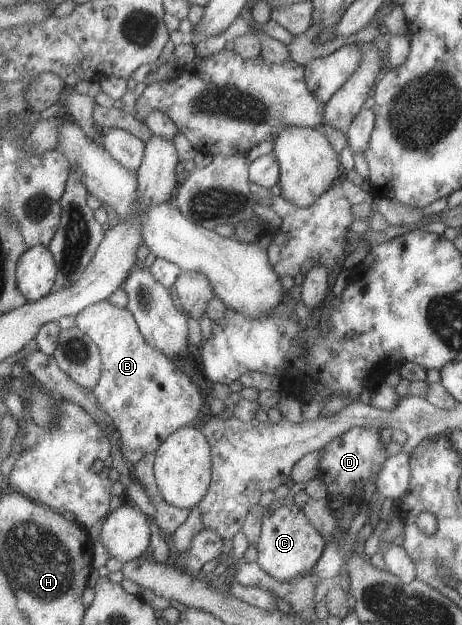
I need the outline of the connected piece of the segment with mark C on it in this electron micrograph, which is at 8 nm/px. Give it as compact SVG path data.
M294 503L267 508L261 516L261 533L253 549L253 559L262 570L279 581L289 581L304 573L321 557L325 547L323 537L308 522L306 515Z

